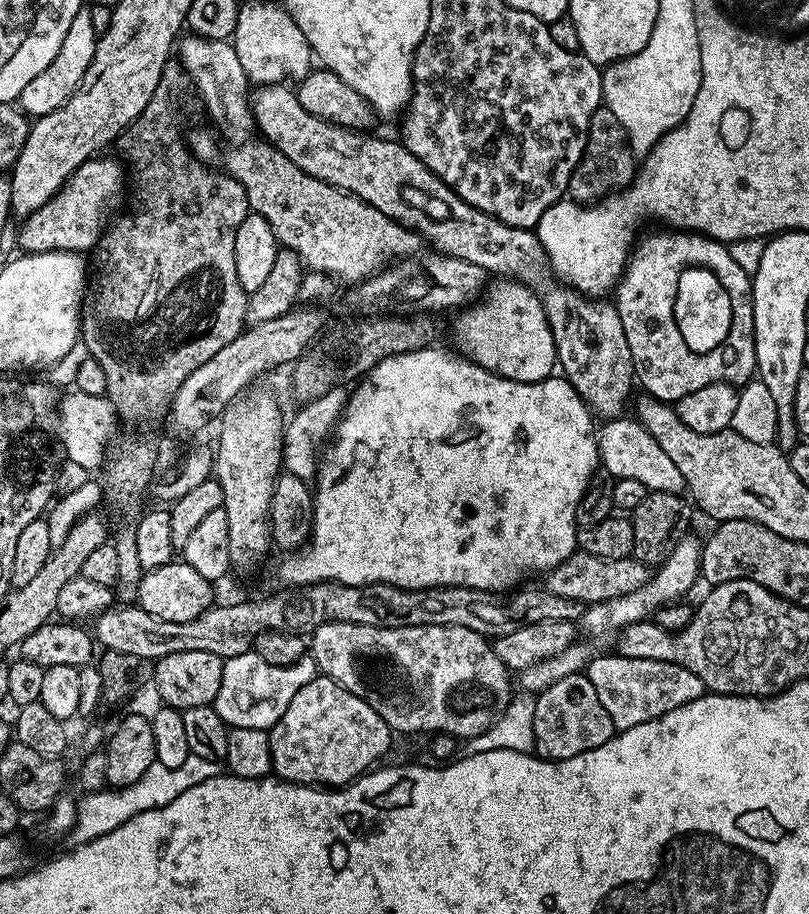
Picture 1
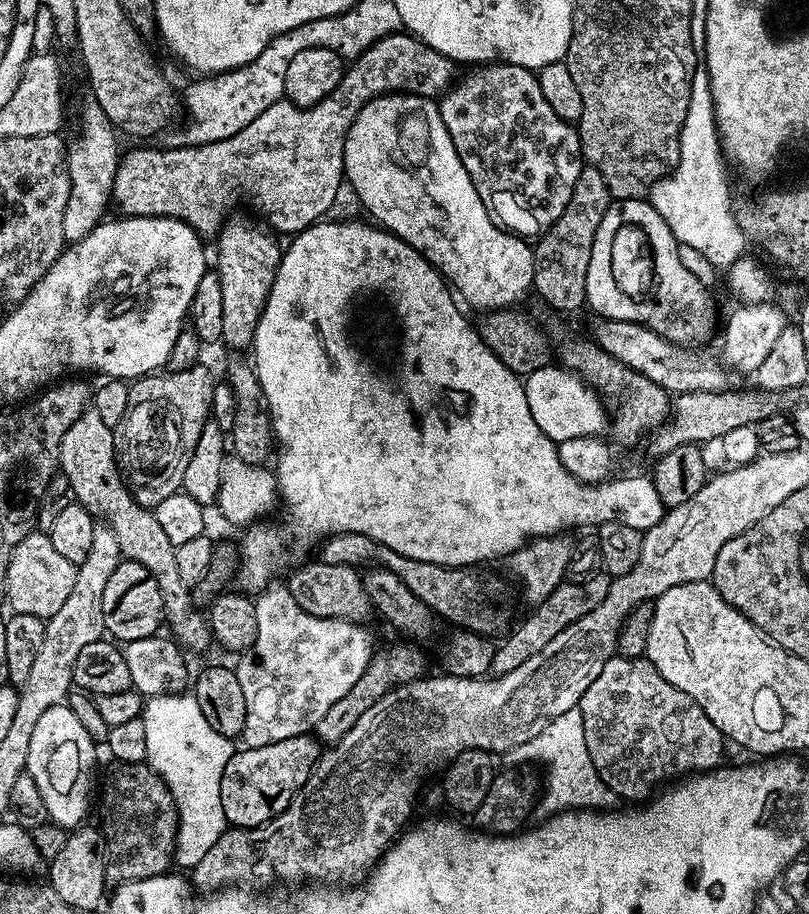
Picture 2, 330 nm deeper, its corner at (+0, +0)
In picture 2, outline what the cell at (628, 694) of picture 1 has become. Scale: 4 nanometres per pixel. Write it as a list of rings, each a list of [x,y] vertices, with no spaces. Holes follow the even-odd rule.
[[[619,654],[613,656],[606,666],[602,666],[602,674],[590,682],[578,707],[586,734],[586,750],[590,750],[590,758],[602,782],[606,782],[608,789],[615,792],[617,797],[624,799],[625,796],[628,799],[625,801],[643,801],[649,795],[648,788],[654,787],[659,780],[671,781],[673,778],[706,772],[723,761],[720,759],[724,756],[726,738],[718,726],[706,718],[702,706],[698,706],[690,694],[682,694],[682,690],[670,686],[670,682],[662,678],[660,671],[647,658],[628,659]]]

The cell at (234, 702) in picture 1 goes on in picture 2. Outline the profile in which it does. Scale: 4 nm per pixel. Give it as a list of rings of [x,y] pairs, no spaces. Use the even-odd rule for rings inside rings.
[[[269,586],[255,597],[258,638],[254,638],[247,652],[234,664],[246,698],[246,726],[242,733],[242,744],[246,748],[270,746],[270,742],[282,742],[282,738],[311,733],[326,710],[330,710],[330,706],[334,706],[334,702],[338,702],[338,698],[342,698],[342,694],[362,678],[374,651],[363,623],[308,614],[298,606],[298,602],[294,602],[286,586],[276,587]]]

